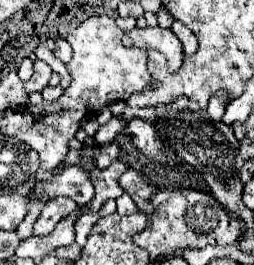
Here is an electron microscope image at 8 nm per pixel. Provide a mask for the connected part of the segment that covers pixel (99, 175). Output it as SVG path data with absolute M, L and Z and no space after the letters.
M115 160L111 166L99 170L99 168L93 168L89 172L89 180L95 188L95 196L89 204L85 206L79 206L79 212L81 214L87 214L87 212L97 212L101 208L101 204L109 198L119 198L123 192L119 188L119 176L127 170L127 166L119 160Z

